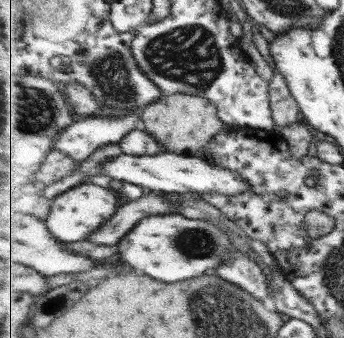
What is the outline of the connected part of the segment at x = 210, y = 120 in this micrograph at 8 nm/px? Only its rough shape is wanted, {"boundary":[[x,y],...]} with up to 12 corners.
{"boundary":[[163,94],[140,111],[166,152],[209,156],[229,128],[209,99]]}

